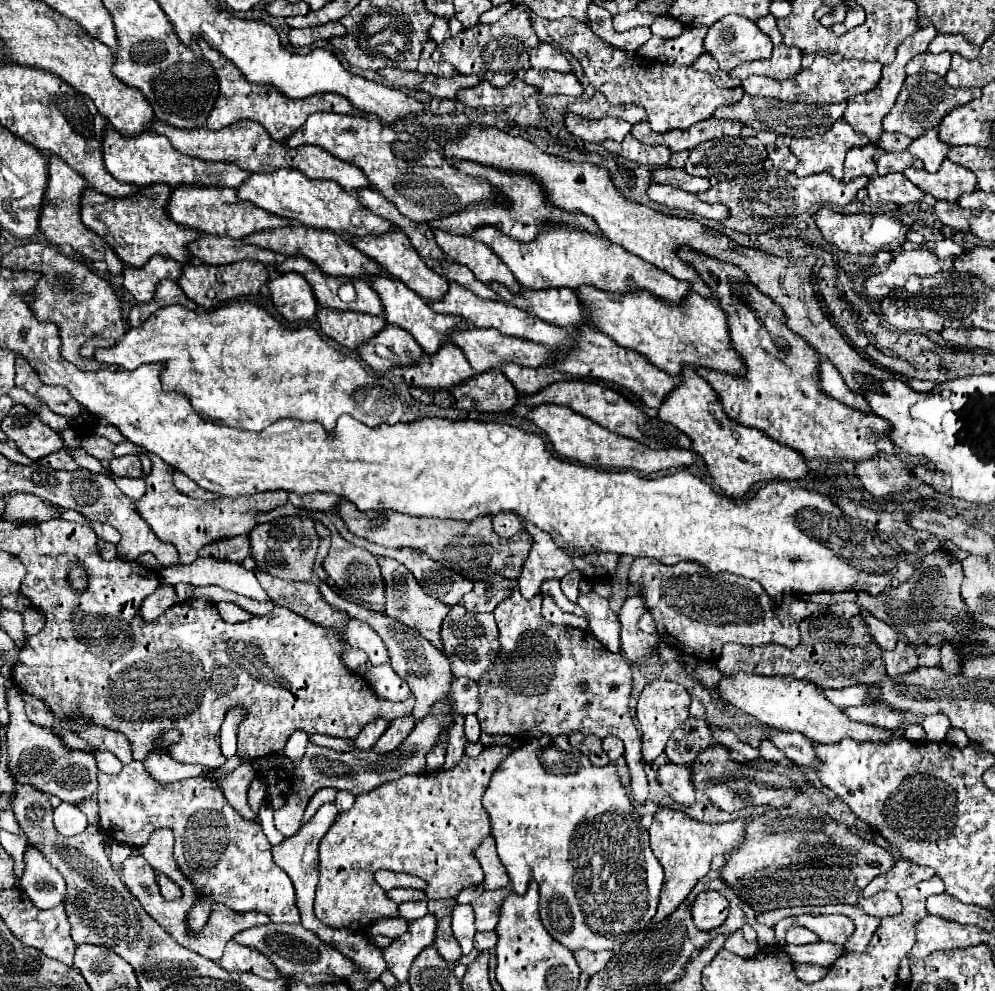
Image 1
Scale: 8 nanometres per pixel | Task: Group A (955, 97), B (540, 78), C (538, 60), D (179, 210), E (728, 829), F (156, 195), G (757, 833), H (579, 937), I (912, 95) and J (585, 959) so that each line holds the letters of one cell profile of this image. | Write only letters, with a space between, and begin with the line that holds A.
A I
B
C
D
E
F
G
H
J

